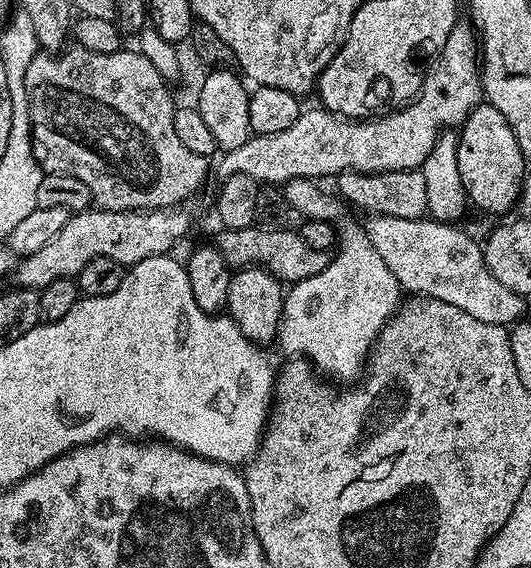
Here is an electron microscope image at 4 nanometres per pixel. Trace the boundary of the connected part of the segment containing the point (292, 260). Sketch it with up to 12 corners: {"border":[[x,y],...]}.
{"border":[[292,228],[221,229],[230,268],[263,266],[282,284],[318,276],[329,251]]}

